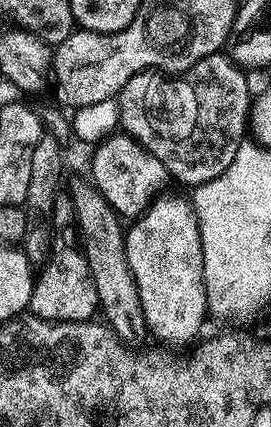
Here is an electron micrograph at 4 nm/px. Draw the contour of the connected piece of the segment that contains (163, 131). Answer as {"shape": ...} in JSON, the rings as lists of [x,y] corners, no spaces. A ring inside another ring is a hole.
{"shape":[[[219,52],[204,56],[198,63],[182,73],[155,72],[148,69],[132,76],[116,101],[119,108],[121,129],[136,139],[160,164],[164,164],[167,175],[187,188],[202,186],[208,180],[216,180],[236,160],[236,152],[241,148],[248,134],[248,123],[252,109],[252,93],[246,83],[243,67],[233,58]]]}

